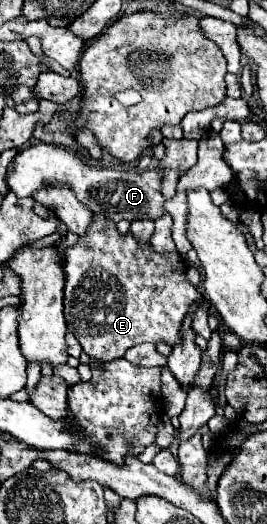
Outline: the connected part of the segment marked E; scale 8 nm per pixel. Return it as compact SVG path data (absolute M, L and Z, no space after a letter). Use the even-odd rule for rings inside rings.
M94 218L90 234L80 238L72 248L66 250L66 286L64 286L64 316L68 330L78 338L84 352L96 360L114 360L124 352L142 342L166 342L174 346L178 342L178 330L184 314L198 300L198 290L184 278L184 264L178 252L158 254L152 246L138 246L134 238L122 236L112 222Z

